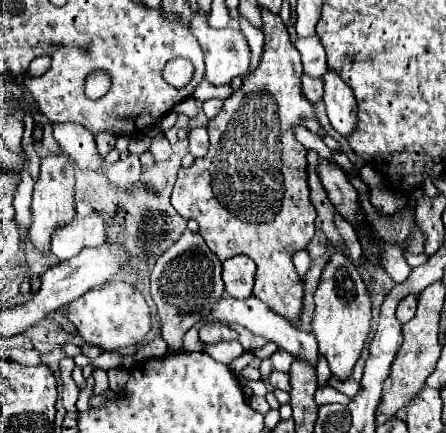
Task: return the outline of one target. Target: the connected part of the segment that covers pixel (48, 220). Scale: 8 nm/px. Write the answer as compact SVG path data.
M46 157L42 159L40 179L34 185L32 195L32 223L28 227L28 237L40 255L50 255L50 241L58 227L66 225L74 217L74 165L64 157Z

